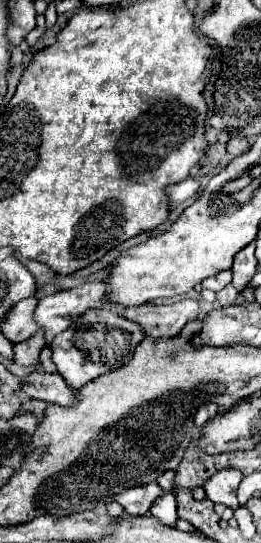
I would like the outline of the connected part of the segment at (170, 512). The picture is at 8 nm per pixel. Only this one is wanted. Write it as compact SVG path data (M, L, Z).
M168 492L168 494L164 494L158 502L154 502L150 514L152 514L154 518L158 518L162 524L174 526L176 520L178 520L178 516L176 516L176 498L174 498L174 494Z

